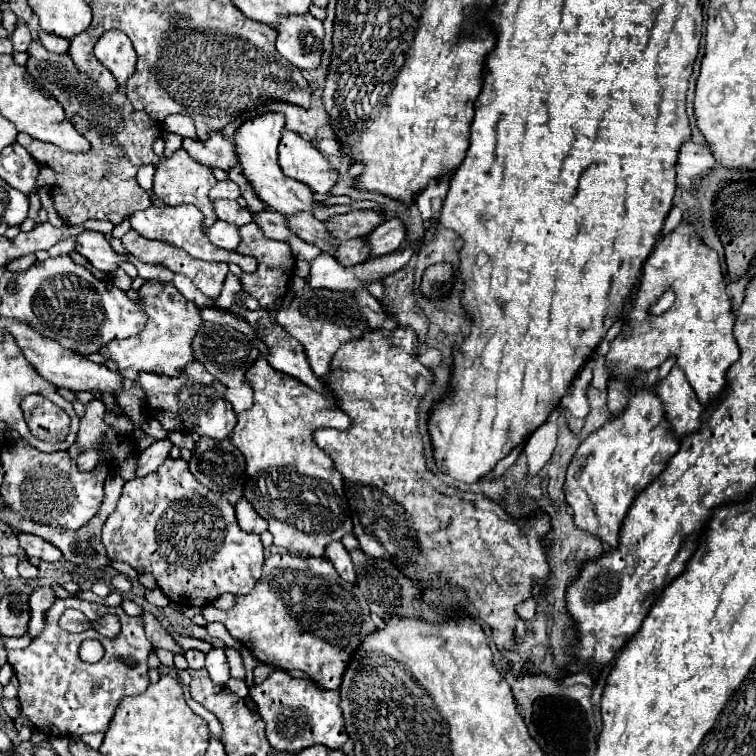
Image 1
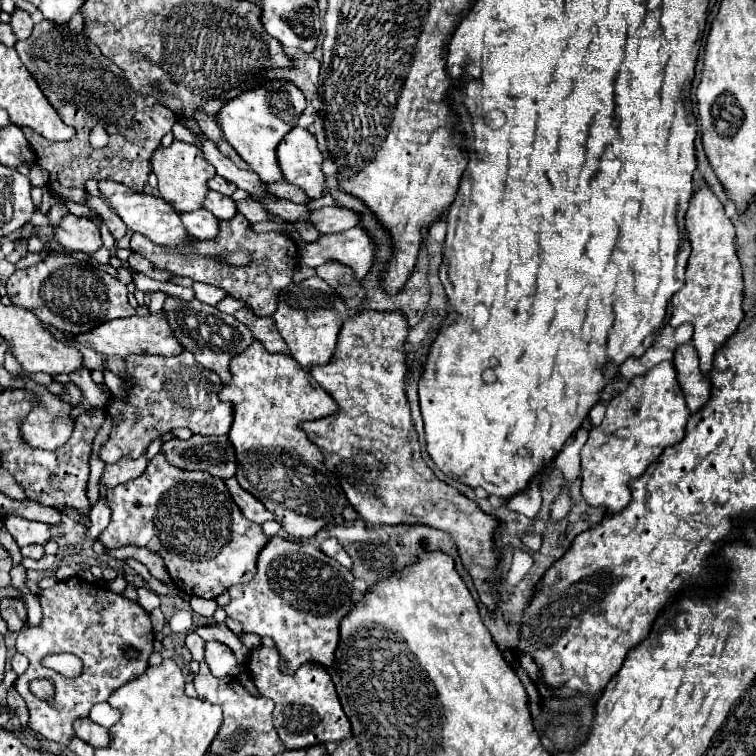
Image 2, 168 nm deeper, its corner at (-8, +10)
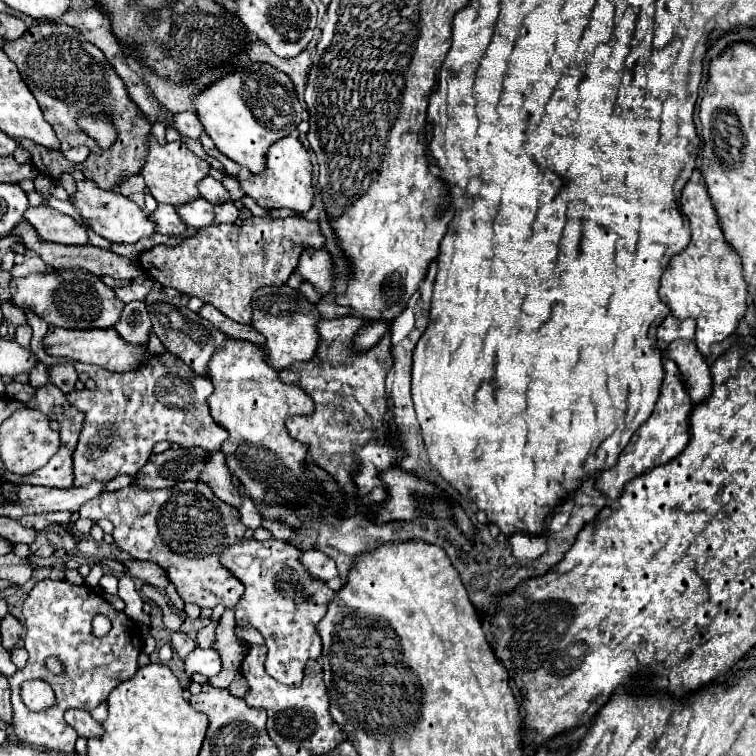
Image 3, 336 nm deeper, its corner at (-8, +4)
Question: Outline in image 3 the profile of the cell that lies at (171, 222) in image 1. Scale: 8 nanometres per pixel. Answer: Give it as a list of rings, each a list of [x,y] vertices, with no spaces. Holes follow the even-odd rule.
[[[84,179],[84,181],[76,181],[76,193],[70,199],[74,209],[78,211],[78,215],[82,217],[82,223],[86,227],[90,227],[94,233],[98,233],[100,237],[108,239],[110,243],[136,243],[142,237],[150,237],[154,235],[154,227],[152,221],[148,219],[146,213],[142,213],[142,209],[130,201],[124,195],[112,193],[112,191],[104,191],[100,187],[96,187],[96,183]]]

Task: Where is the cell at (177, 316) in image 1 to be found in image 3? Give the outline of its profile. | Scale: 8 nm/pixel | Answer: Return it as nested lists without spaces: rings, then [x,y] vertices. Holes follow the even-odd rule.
[[[56,327],[52,333],[46,333],[42,339],[42,345],[48,355],[52,357],[68,357],[80,363],[90,363],[104,367],[108,371],[132,371],[140,367],[144,361],[150,359],[148,347],[132,347],[130,343],[124,343],[120,335],[116,335],[114,329],[60,329]]]

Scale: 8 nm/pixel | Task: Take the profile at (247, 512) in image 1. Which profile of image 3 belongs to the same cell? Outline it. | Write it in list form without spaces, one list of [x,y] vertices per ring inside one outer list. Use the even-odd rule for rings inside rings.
[[[214,451],[210,453],[198,481],[206,483],[212,493],[222,499],[224,503],[232,505],[232,507],[240,507],[240,495],[236,491],[236,487],[232,485],[232,479],[230,479],[230,471],[226,467],[226,459],[224,459],[224,453],[222,451]]]

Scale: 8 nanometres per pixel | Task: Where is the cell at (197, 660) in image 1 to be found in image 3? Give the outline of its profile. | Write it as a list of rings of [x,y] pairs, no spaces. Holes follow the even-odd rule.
[[[176,631],[176,633],[170,635],[170,645],[172,645],[174,653],[180,655],[180,659],[184,659],[196,647],[196,643],[182,631]]]

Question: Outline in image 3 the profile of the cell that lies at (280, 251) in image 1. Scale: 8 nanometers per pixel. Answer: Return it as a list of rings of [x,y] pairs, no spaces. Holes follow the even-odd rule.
[[[298,215],[288,219],[248,217],[242,227],[210,225],[196,237],[170,249],[156,245],[140,255],[142,271],[164,287],[174,287],[182,293],[214,305],[232,321],[250,323],[250,299],[258,287],[284,285],[298,265],[300,253],[308,247],[322,247],[324,237],[316,221],[306,221]]]

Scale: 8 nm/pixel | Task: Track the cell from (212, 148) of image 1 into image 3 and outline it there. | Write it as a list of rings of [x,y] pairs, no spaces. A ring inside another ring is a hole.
[[[176,113],[172,115],[172,123],[174,123],[174,129],[182,135],[182,137],[190,137],[190,139],[198,139],[200,133],[204,131],[202,125],[198,123],[198,117],[196,113]]]

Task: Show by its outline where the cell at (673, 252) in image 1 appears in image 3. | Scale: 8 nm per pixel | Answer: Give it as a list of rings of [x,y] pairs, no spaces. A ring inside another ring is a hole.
[[[686,183],[680,197],[680,209],[690,223],[692,239],[688,247],[676,253],[668,263],[660,279],[660,299],[670,307],[676,319],[696,321],[696,347],[702,355],[708,355],[710,345],[724,341],[744,317],[748,307],[748,285],[742,275],[740,257],[728,247],[722,235],[704,183]]]

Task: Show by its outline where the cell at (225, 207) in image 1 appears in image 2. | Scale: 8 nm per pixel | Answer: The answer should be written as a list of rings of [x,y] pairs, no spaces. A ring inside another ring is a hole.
[[[210,191],[208,193],[208,197],[204,201],[204,207],[208,211],[212,211],[220,219],[232,219],[238,213],[234,199],[232,197],[224,197],[224,195],[216,193],[216,191]]]

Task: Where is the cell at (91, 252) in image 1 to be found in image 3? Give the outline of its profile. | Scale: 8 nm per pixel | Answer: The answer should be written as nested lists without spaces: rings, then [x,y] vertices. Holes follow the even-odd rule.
[[[28,207],[24,213],[24,219],[36,229],[36,233],[50,243],[62,243],[62,245],[86,245],[88,235],[86,229],[80,227],[72,217],[48,207]]]

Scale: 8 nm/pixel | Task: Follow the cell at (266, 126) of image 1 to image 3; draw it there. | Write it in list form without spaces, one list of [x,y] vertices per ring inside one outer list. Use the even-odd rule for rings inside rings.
[[[268,63],[236,67],[236,71],[226,73],[194,95],[192,103],[216,149],[254,175],[264,171],[268,147],[274,141],[290,135],[292,129],[296,129],[302,121],[302,105],[290,77]]]

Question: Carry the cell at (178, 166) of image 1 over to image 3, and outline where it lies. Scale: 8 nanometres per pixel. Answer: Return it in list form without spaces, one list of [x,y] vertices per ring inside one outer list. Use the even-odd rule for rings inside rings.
[[[148,135],[148,155],[142,167],[142,177],[146,181],[146,187],[150,191],[150,195],[158,201],[158,203],[168,203],[168,205],[178,205],[178,203],[190,203],[194,199],[200,197],[200,193],[196,191],[196,183],[200,179],[204,179],[210,171],[210,165],[196,157],[182,141],[174,141],[168,145],[160,145],[156,141],[154,135]]]

